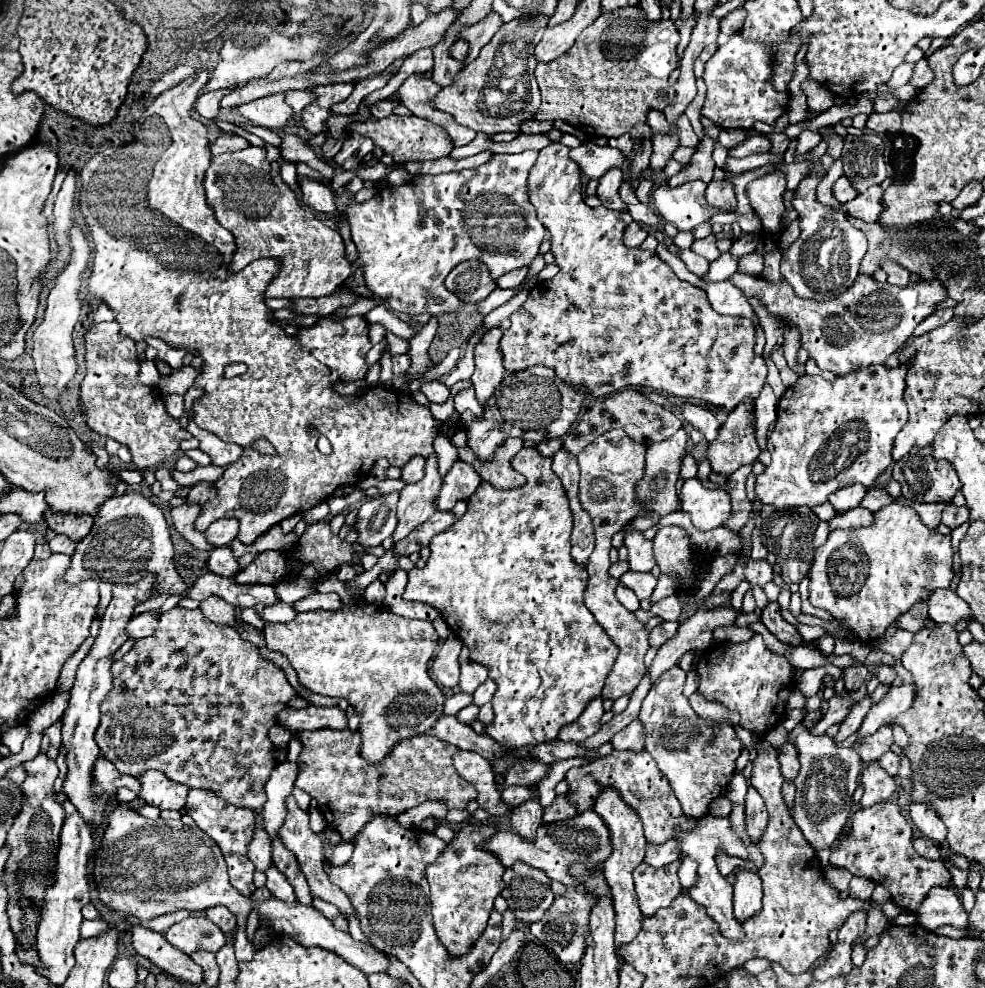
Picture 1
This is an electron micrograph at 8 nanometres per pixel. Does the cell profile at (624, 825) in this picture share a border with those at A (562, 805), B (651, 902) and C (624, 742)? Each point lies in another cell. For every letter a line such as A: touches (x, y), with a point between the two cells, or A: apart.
A: apart
B: touches (635, 890)
C: apart

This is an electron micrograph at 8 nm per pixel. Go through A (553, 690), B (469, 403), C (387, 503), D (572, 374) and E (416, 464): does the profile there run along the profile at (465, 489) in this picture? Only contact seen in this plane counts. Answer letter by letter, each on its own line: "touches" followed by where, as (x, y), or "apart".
A: touches (474, 491)
B: apart
C: apart
D: apart
E: apart

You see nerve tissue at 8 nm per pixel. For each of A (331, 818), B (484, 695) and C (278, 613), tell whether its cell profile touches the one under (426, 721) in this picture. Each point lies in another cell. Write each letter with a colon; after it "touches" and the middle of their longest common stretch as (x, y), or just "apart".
A: touches (387, 750)
B: apart
C: touches (282, 622)

